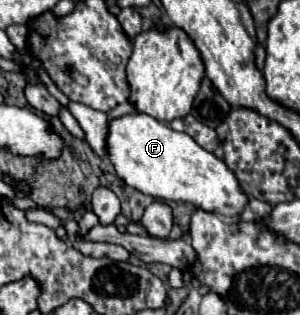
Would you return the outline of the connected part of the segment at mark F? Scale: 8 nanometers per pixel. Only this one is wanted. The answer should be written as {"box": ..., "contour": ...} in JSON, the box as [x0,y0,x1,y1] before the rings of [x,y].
{"box":[106,113,248,217],"contour":[[[130,113],[108,121],[106,157],[126,185],[162,201],[192,203],[204,211],[216,209],[228,217],[240,215],[248,203],[246,193],[226,163],[202,149],[190,135],[178,133],[146,113]]]}

